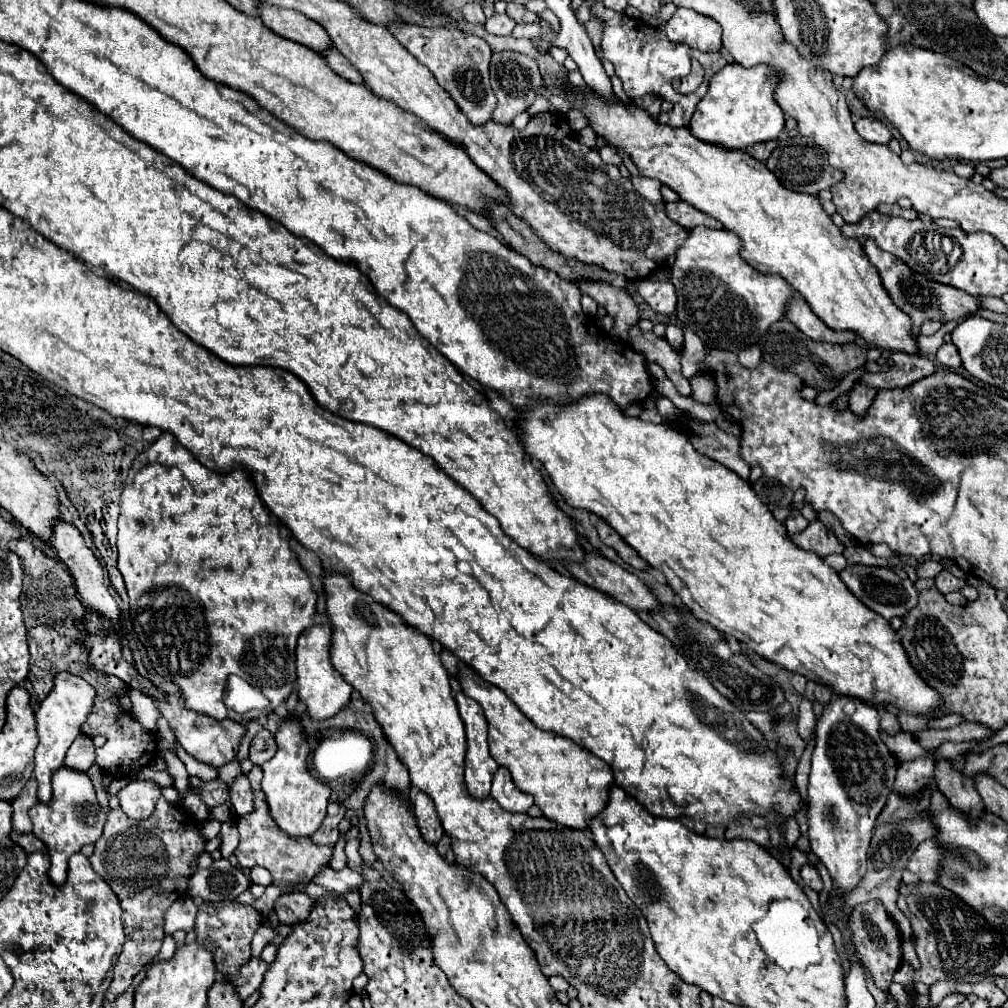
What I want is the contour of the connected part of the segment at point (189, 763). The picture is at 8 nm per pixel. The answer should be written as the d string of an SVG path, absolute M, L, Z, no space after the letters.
M177 742L176 743L176 755L184 763L187 772L190 776L197 776L203 781L208 781L219 777L217 771L214 768L207 766L206 764L199 762L193 756L189 755Z

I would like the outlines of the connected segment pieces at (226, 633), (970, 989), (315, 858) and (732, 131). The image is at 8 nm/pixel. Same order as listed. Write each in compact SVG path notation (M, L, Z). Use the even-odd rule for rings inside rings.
M161 433L161 437L151 443L131 465L129 477L125 483L125 491L121 493L121 515L119 515L119 539L117 539L117 549L119 549L119 561L117 569L121 571L125 579L125 587L131 599L131 619L133 619L133 629L139 635L139 641L145 645L147 655L151 659L153 669L179 685L181 697L185 701L185 709L193 709L197 713L209 715L213 719L227 719L229 709L223 703L223 693L225 693L225 683L231 673L243 677L249 685L259 687L263 695L271 701L269 709L275 711L281 703L287 701L291 691L295 689L295 643L297 637L313 627L313 617L315 617L315 601L317 595L307 579L307 573L301 569L297 555L291 551L289 541L279 535L279 527L269 523L269 513L265 505L261 503L253 483L249 483L249 475L245 471L235 469L231 473L215 473L201 465L193 453L177 443L177 439L171 433Z
M987 977L985 981L979 981L979 983L963 983L963 985L953 985L951 987L955 993L963 993L963 995L977 995L979 999L985 999L989 1001L989 1005L993 1007L1001 1007L1005 1003L1005 995L995 987L993 983L993 977Z
M261 767L251 769L251 787L255 793L255 809L247 815L241 815L235 819L235 825L239 829L239 845L235 849L235 857L241 867L255 867L261 865L271 871L275 885L289 885L289 883L309 883L311 877L329 863L333 847L317 847L311 839L289 839L289 835L281 833L281 829L269 819L269 807L265 803L265 795L259 787L263 771Z
M727 63L713 75L707 95L699 101L691 117L689 129L695 137L709 143L719 143L727 149L745 149L759 141L777 139L785 129L785 113L775 103L775 89L779 83L779 71L769 65L745 69L739 63Z

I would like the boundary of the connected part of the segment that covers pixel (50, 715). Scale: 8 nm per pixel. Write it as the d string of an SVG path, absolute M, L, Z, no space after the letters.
M57 673L51 693L41 701L35 713L37 737L39 737L39 745L35 749L35 779L39 783L37 797L41 803L51 801L51 775L63 765L65 751L75 741L75 737L81 733L79 729L91 711L93 697L95 697L95 689L85 679L73 673Z

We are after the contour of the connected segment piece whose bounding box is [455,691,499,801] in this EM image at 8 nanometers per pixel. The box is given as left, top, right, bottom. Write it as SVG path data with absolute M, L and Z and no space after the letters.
M461 691L457 693L455 697L457 701L457 707L459 707L459 713L461 713L461 719L465 723L465 731L467 731L467 755L465 755L465 785L467 785L467 791L473 799L477 801L483 801L489 797L489 789L491 789L491 779L493 779L493 773L497 771L497 761L491 757L489 753L489 747L487 747L487 721L485 721L485 715L483 715L483 709L477 701L473 701L471 697L463 695Z

